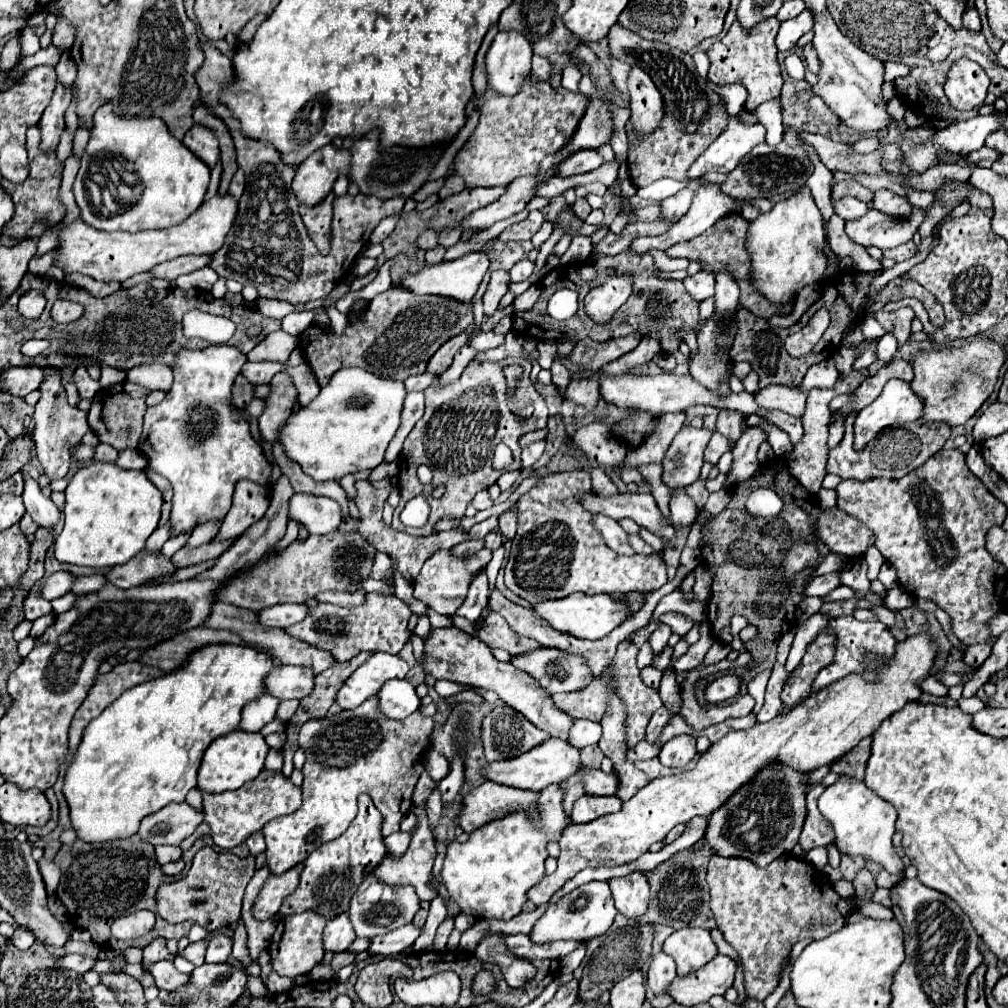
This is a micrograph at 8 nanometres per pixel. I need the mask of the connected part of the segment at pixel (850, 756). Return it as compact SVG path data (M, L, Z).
M865 737L849 753L845 753L841 759L837 759L831 765L831 771L847 773L847 775L853 775L857 779L863 779L865 777L865 765L869 759L869 747L871 747L871 737Z

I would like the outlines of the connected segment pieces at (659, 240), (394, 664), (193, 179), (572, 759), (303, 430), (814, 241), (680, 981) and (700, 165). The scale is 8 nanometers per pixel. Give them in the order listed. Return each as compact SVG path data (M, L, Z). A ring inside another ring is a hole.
M707 181L693 199L689 211L663 235L657 237L639 237L631 243L631 249L645 253L649 249L667 249L669 245L689 241L703 231L707 231L717 219L729 215L737 207L737 199L727 195L719 183Z
M375 653L345 681L345 685L337 693L337 703L341 705L341 709L355 709L371 695L377 695L385 681L405 679L407 671L409 665L401 657Z
M103 105L95 113L91 139L85 147L77 181L73 185L73 193L75 193L77 205L81 207L81 217L87 225L103 231L121 229L121 231L137 233L141 229L167 229L185 221L185 217L197 211L197 207L203 203L209 187L209 177L211 177L211 169L197 155L193 155L181 141L177 141L161 119L157 117L119 119L113 115L111 105ZM121 183L127 185L129 191L125 189L123 193Z
M553 737L553 739L545 741L545 745L537 745L537 749L531 749L529 753L525 753L521 757L513 757L509 761L489 763L485 767L485 771L483 771L483 775L487 779L493 779L495 783L501 783L501 785L541 791L547 785L565 783L569 777L573 777L579 771L579 765L581 765L579 749L577 747L571 747L567 741L561 741L561 739L555 739Z
M353 367L341 369L307 407L287 419L279 441L287 457L297 461L315 481L333 481L347 473L373 469L383 461L385 449L399 429L405 395L403 381L381 379ZM361 394L369 400L365 405L358 403L363 401Z
M805 185L785 201L773 205L771 211L759 215L749 227L747 249L751 253L755 287L773 303L785 303L805 285L817 283L827 269L827 255L823 253L823 217L811 189Z
M717 955L705 967L689 977L677 977L669 987L669 995L681 1005L697 1005L713 995L723 995L735 981L737 963L727 955Z
M727 113L727 127L693 163L693 167L689 169L689 177L701 177L709 171L729 173L755 145L765 141L765 133L767 131L761 123L747 125L737 115Z

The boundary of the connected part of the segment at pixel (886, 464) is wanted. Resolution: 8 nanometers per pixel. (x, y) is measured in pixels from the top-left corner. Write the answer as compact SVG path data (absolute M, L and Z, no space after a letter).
M845 421L845 437L843 441L833 447L827 455L827 473L835 473L841 479L857 479L857 481L867 481L875 477L889 477L889 479L899 479L907 475L909 471L917 469L927 461L927 457L935 455L943 445L945 439L949 439L949 425L941 421L915 421L911 427L887 427L879 431L871 443L865 445L865 449L857 451L853 447L853 433L847 431L847 421Z

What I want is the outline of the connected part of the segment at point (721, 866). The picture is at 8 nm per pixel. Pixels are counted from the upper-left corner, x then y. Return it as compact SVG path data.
M713 853L707 867L707 883L711 891L709 907L717 927L725 941L739 953L745 975L745 993L757 1001L765 1001L779 985L781 967L787 963L797 941L823 939L833 931L839 931L849 915L859 911L861 903L871 899L877 889L875 875L863 867L853 879L855 895L843 899L815 865L793 855L781 855L771 865L757 867L743 857L721 857Z

